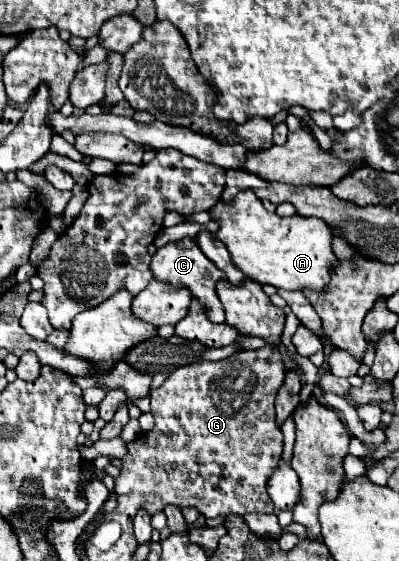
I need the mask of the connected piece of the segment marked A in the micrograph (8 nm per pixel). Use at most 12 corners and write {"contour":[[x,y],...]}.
{"contour":[[248,190],[210,208],[258,284],[326,292],[332,230]]}

